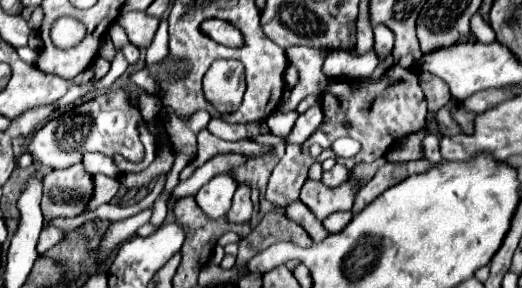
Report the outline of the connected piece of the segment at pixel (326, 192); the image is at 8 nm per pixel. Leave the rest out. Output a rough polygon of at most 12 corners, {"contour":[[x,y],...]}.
{"contour":[[306,180],[300,200],[316,220],[350,210],[356,182],[338,188]]}

